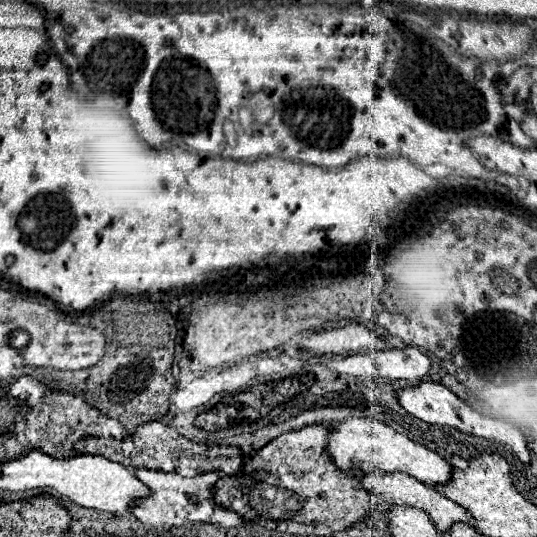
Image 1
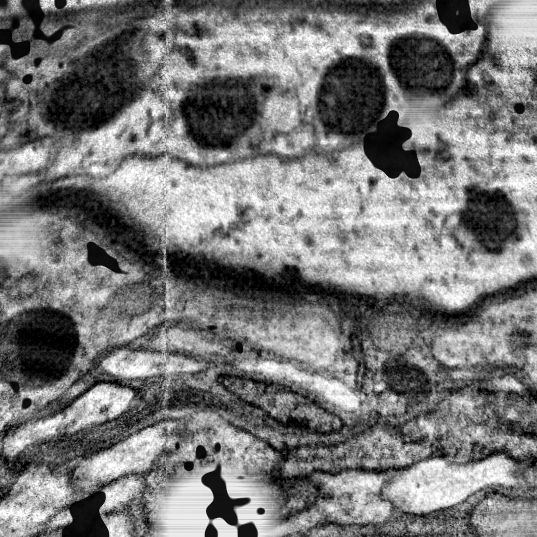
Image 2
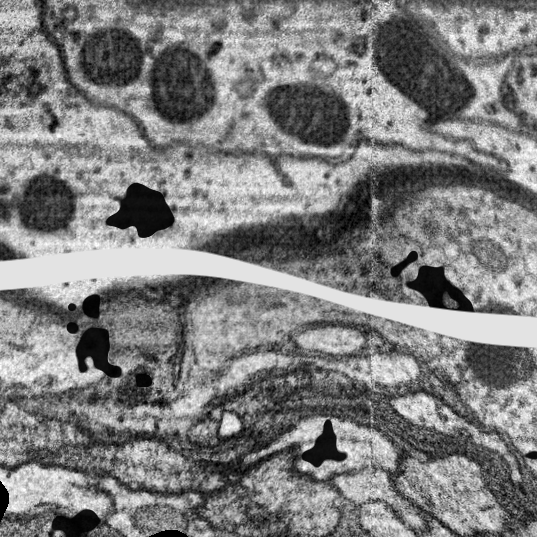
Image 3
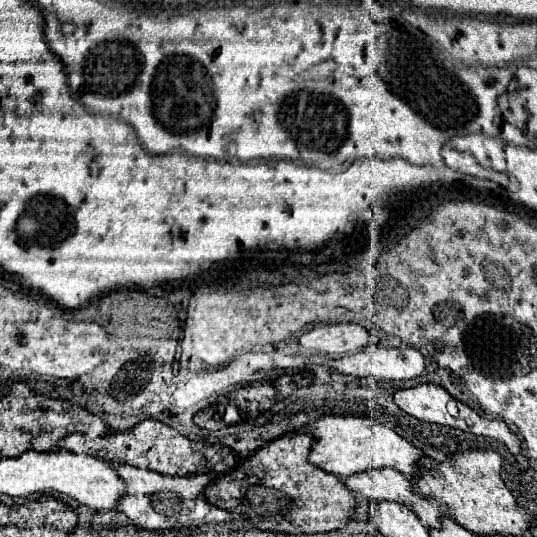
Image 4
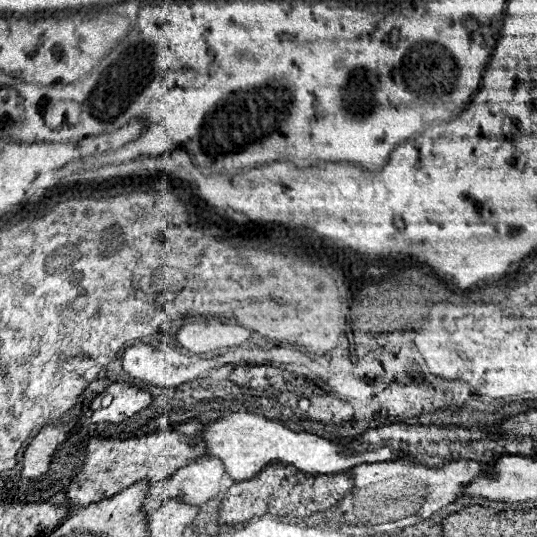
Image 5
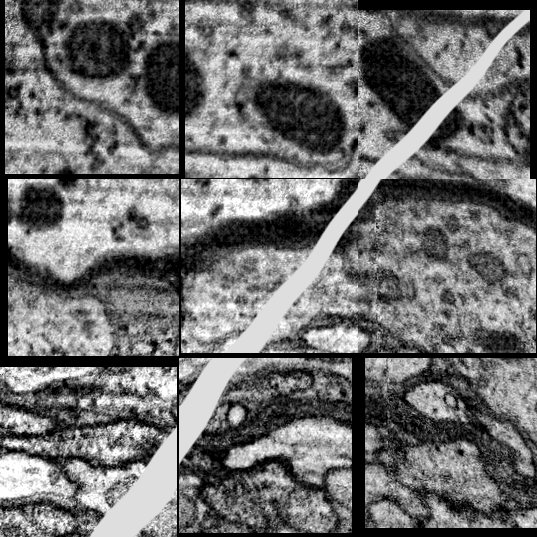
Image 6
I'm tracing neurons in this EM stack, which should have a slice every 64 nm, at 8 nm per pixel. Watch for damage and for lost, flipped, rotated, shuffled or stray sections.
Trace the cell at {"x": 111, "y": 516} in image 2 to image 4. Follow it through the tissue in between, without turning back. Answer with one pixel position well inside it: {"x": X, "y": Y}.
{"x": 397, "y": 522}

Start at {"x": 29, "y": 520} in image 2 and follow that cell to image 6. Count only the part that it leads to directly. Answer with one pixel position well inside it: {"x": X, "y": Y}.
{"x": 455, "y": 472}

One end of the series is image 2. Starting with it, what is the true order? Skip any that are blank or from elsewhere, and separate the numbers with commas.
2, 1, 4, 3, 6, 5

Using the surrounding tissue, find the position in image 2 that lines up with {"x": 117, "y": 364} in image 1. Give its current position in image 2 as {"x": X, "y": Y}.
{"x": 419, "y": 364}

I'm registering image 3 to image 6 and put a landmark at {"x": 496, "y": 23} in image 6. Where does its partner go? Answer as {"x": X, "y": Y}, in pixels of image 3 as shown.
{"x": 508, "y": 1}

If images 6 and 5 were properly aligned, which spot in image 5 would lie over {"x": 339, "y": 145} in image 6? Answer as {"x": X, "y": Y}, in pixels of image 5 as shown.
{"x": 198, "y": 151}

